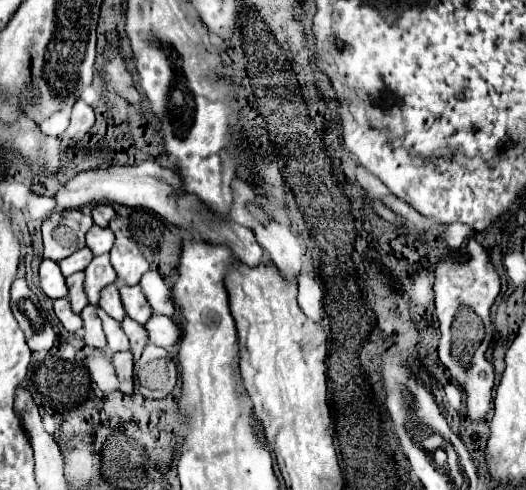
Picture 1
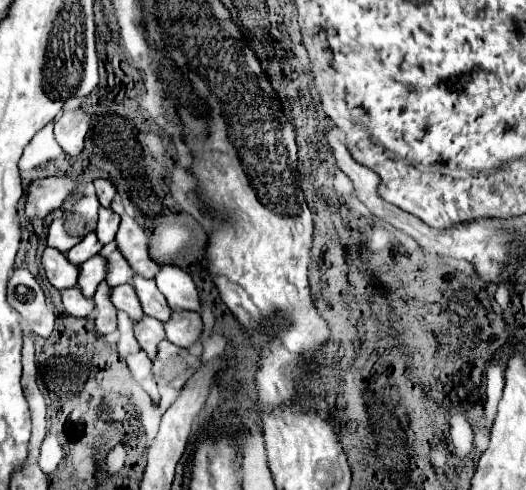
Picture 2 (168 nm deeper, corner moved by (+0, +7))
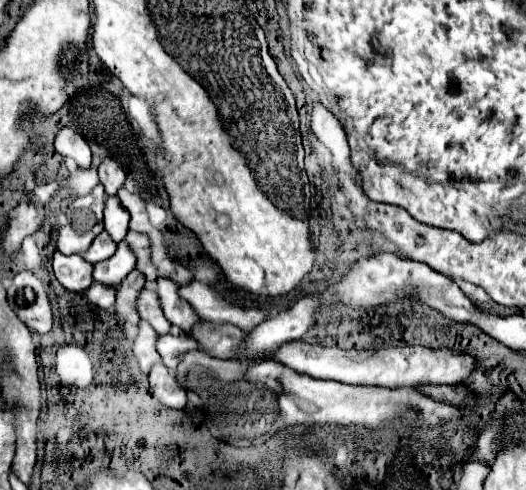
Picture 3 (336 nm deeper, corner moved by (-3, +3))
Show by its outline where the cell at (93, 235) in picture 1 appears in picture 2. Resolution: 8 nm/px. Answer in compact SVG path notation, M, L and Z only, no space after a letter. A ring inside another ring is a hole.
M101 207L101 209L99 209L99 223L97 223L97 231L95 231L95 233L97 233L97 237L99 237L99 241L101 241L103 245L115 239L117 227L119 227L119 215L113 213L111 209Z

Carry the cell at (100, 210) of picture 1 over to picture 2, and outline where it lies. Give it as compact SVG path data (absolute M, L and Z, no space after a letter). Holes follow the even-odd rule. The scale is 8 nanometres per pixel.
M95 179L93 183L95 183L95 191L97 191L97 199L99 199L101 207L109 207L111 199L117 193L115 187L113 187L113 183L109 183L107 179Z

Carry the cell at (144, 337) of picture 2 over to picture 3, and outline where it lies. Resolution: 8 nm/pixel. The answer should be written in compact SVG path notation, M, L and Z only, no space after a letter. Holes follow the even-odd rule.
M172 327L168 335L158 337L158 353L162 357L162 363L170 371L176 371L176 365L180 363L182 355L192 349L200 349L200 343L180 327Z

